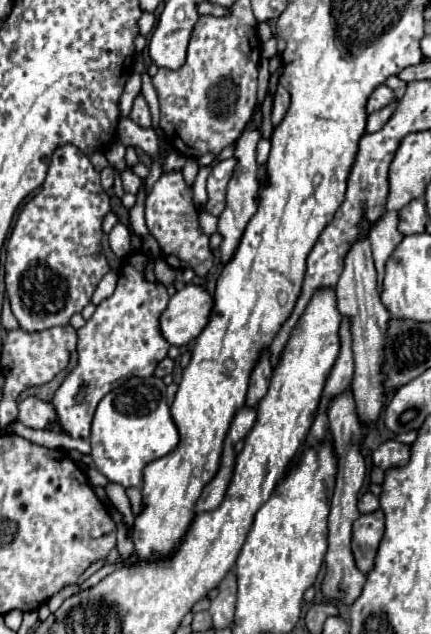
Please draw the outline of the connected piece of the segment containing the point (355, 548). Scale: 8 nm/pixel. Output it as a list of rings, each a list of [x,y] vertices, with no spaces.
[[[374,510],[370,514],[360,514],[352,526],[352,552],[358,570],[364,574],[374,566],[378,544],[384,534],[384,512]]]

